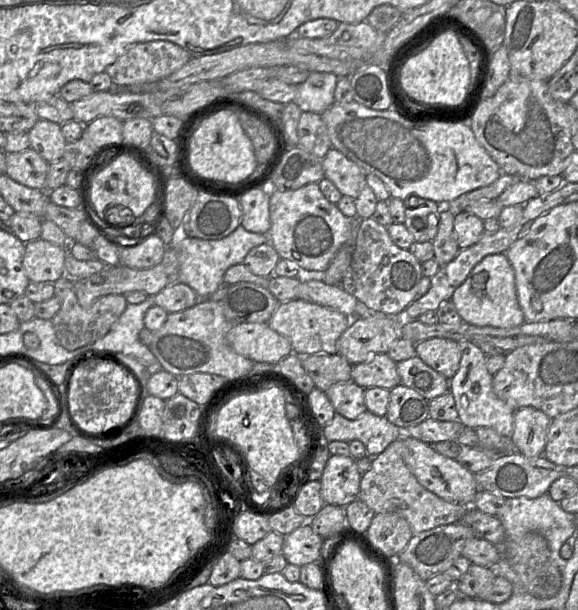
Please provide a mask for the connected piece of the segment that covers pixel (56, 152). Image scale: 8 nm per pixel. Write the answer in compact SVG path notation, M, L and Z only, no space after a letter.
M39 119L28 131L28 135L30 148L48 163L54 163L63 157L68 143L58 123Z

